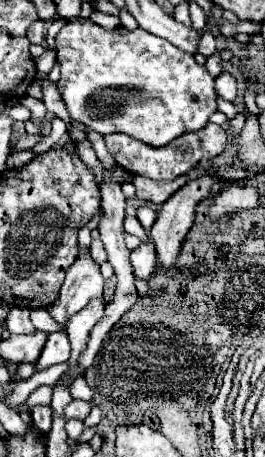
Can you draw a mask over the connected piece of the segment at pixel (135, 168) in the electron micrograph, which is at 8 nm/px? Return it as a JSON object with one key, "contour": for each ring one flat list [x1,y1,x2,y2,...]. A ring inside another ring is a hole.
{"contour":[[207,124,199,132,187,132,187,136,179,136,179,140,173,140,171,144,167,144,167,148,151,148,127,134,109,134,105,136,105,144,115,162,129,174,147,176,151,180,175,180,177,176,187,174,197,162,219,156,225,150,227,134,221,126]]}

